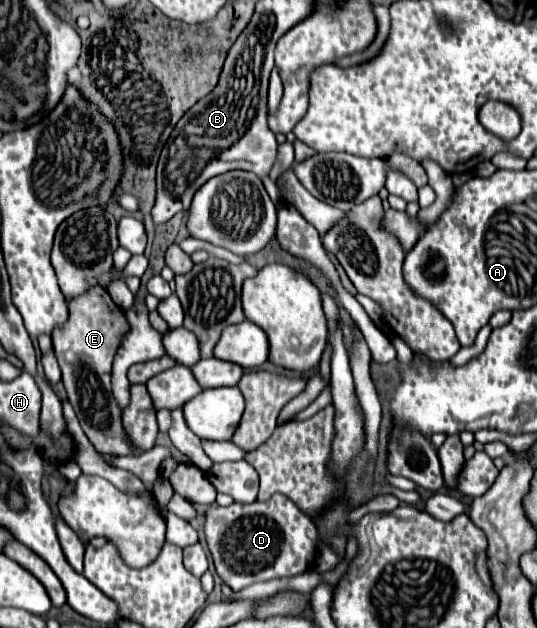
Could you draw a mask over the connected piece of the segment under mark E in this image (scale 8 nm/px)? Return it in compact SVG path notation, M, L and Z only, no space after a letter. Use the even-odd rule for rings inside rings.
M92 288L84 296L70 300L70 318L52 334L54 352L62 370L62 384L68 400L80 420L80 426L98 452L116 456L138 456L122 426L122 410L112 394L112 362L122 346L130 326L122 310L118 310L104 288Z

